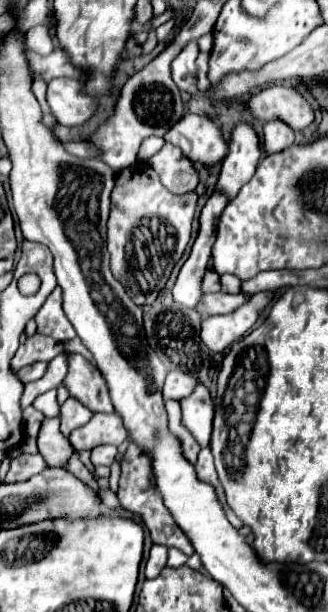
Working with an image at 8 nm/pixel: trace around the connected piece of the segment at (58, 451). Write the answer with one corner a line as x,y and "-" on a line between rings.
43,419
37,445
39,445
39,453
45,455
49,467
65,469
63,465
71,457
73,447
59,431
59,419

